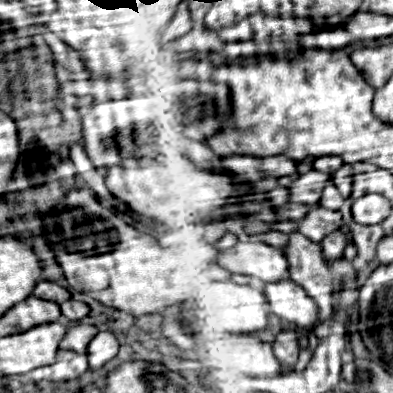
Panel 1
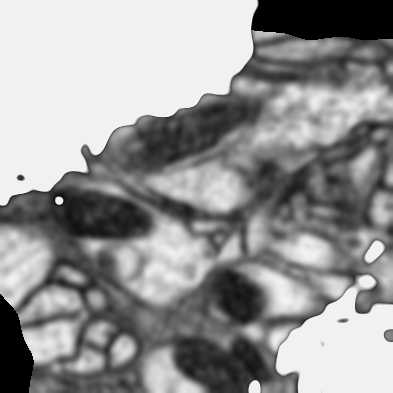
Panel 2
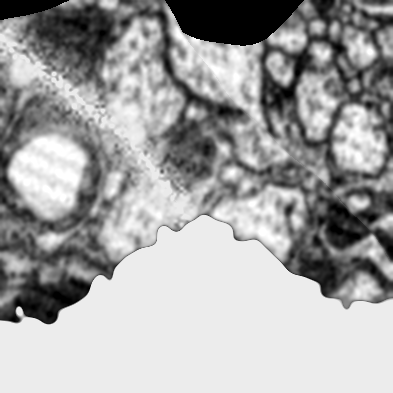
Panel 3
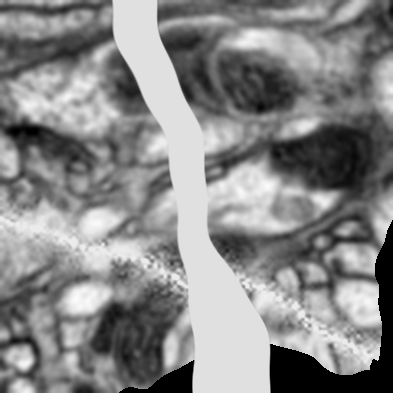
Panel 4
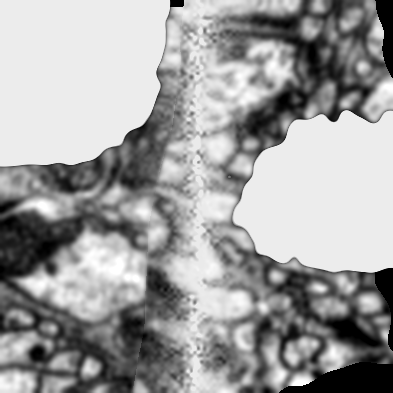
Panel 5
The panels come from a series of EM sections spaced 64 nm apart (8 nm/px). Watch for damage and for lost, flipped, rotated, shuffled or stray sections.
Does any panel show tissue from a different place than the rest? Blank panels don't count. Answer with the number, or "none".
3

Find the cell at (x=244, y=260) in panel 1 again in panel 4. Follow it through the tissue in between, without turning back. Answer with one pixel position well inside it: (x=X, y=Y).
(x=92, y=223)

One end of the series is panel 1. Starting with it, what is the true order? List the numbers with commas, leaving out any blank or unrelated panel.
1, 2, 4, 5

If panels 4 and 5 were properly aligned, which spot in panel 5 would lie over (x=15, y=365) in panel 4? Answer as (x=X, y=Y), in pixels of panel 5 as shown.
(x=301, y=358)

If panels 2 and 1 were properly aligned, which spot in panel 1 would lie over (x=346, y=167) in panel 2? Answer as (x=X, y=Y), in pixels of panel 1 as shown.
(x=282, y=193)

